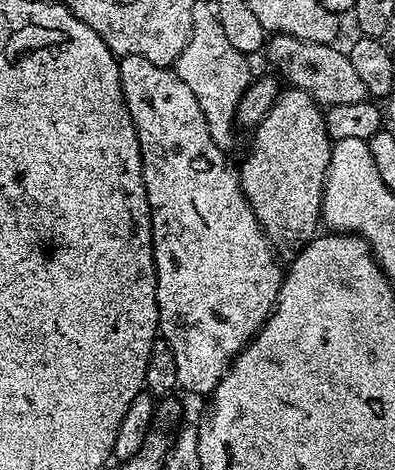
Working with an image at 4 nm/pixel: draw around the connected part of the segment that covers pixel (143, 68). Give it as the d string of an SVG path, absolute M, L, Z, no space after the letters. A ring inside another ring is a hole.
M124 56L118 60L118 73L120 74L122 97L134 123L140 154L142 155L142 181L146 187L146 197L150 207L150 225L154 235L154 265L158 275L158 289L156 290L158 331L161 339L165 340L166 345L172 350L172 354L176 354L179 387L181 389L187 388L190 392L210 394L222 380L222 374L231 358L237 355L243 344L261 327L262 321L273 311L274 303L278 300L278 291L282 285L284 272L281 267L278 269L278 264L274 261L275 253L272 246L263 235L256 214L251 210L250 203L246 201L241 187L235 181L233 184L226 166L224 156L226 154L223 149L216 146L216 142L212 142L212 134L208 134L208 126L204 122L204 114L200 114L200 106L196 102L196 97L192 95L192 90L188 90L188 86L184 86L184 82L178 76L177 71L156 66L152 62L148 62L148 58L143 56Z

